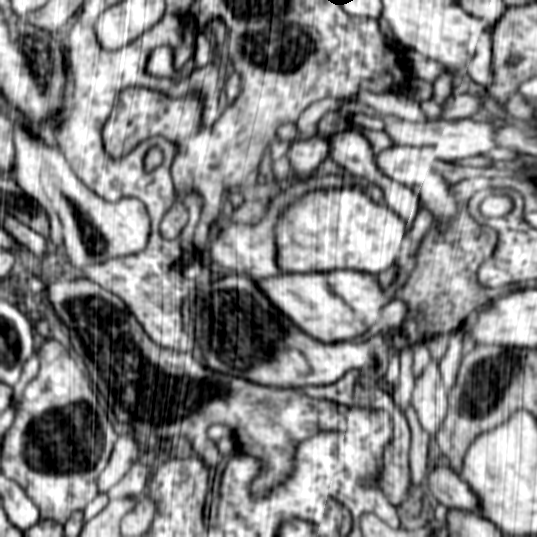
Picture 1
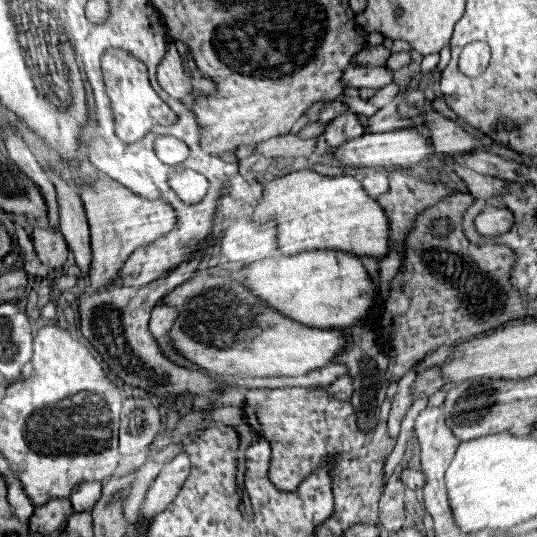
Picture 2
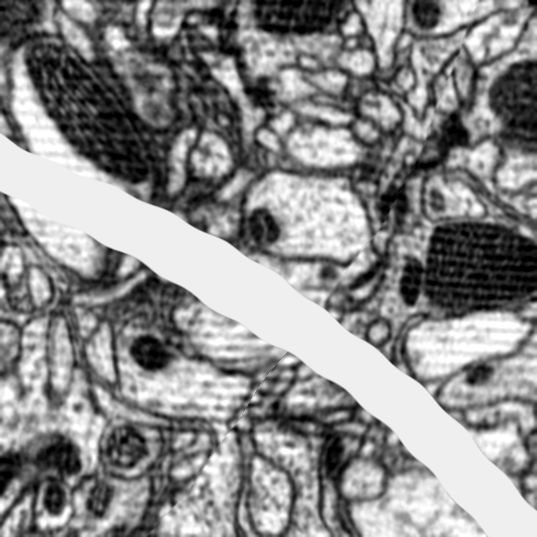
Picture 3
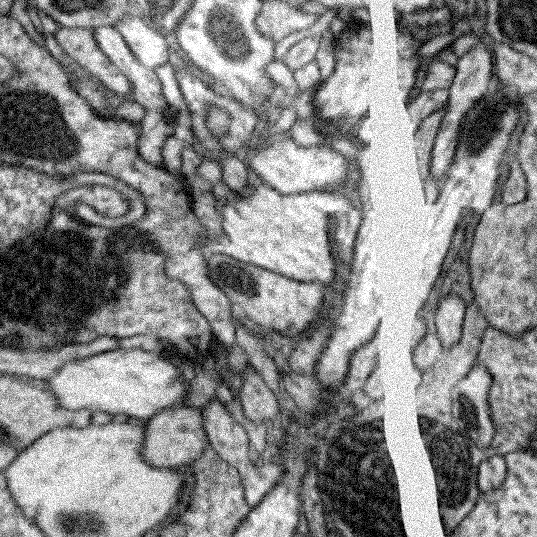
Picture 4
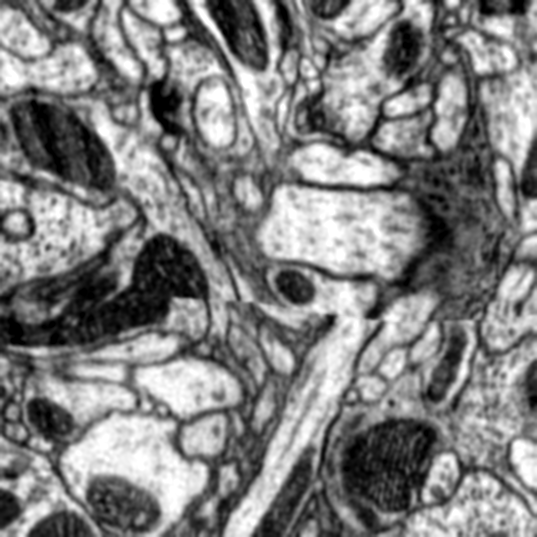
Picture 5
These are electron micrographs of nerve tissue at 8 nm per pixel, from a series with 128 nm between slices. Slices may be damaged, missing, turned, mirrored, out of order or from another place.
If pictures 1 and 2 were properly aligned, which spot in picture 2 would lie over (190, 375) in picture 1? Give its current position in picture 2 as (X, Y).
(188, 366)

